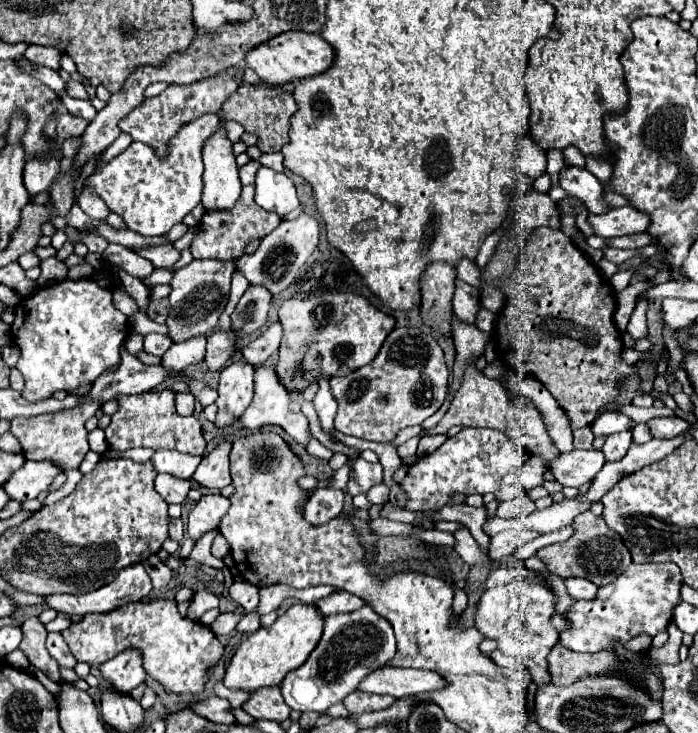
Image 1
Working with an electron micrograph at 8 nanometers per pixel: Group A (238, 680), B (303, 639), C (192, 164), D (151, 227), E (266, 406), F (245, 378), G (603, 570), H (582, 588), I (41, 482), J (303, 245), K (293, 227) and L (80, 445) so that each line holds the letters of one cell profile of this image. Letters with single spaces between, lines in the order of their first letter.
A B
C D
E
F
G
H
I
J K
L

